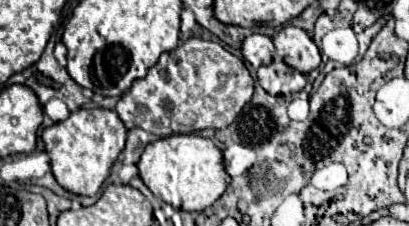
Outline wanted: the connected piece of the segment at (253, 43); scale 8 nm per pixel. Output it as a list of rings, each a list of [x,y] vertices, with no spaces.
[[[253,33],[253,35],[249,35],[249,37],[243,41],[241,53],[243,53],[243,57],[257,69],[257,67],[273,61],[275,47],[273,47],[271,37],[261,35],[261,33]]]

